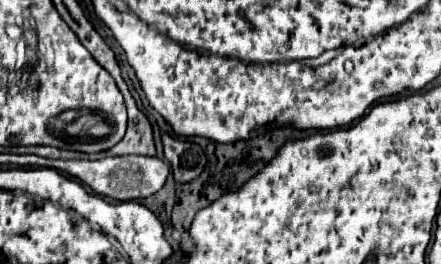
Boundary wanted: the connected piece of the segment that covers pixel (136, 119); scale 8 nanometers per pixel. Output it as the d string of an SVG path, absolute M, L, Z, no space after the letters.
M136 107L128 109L128 119L130 119L128 131L126 131L124 139L120 141L120 145L114 145L106 153L110 153L110 155L132 155L132 153L136 153L136 155L156 155L150 121Z

